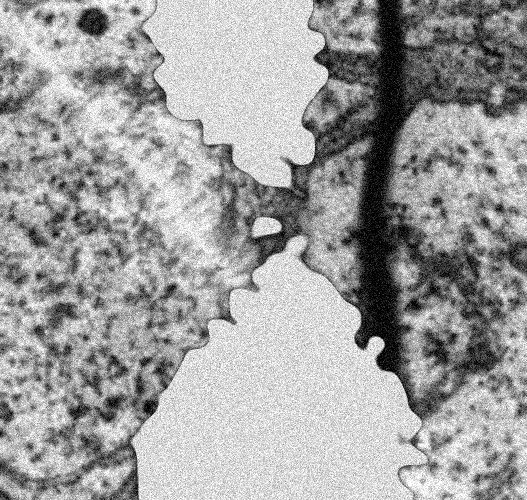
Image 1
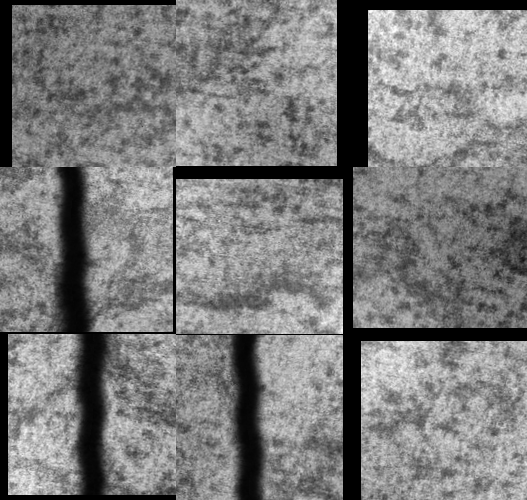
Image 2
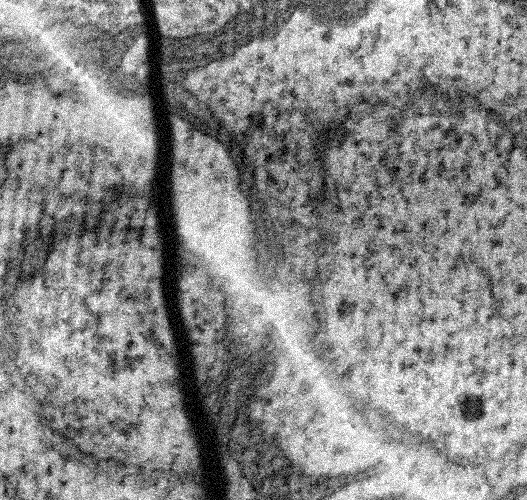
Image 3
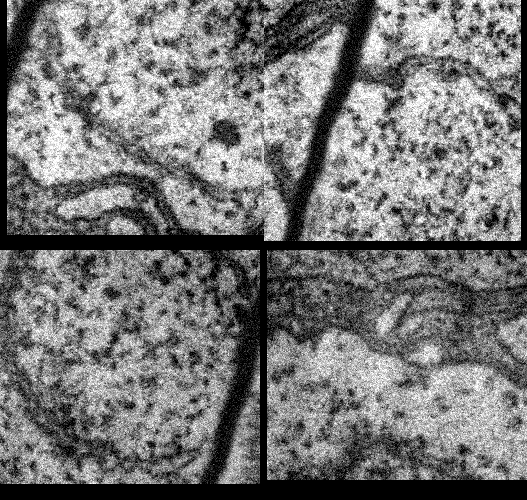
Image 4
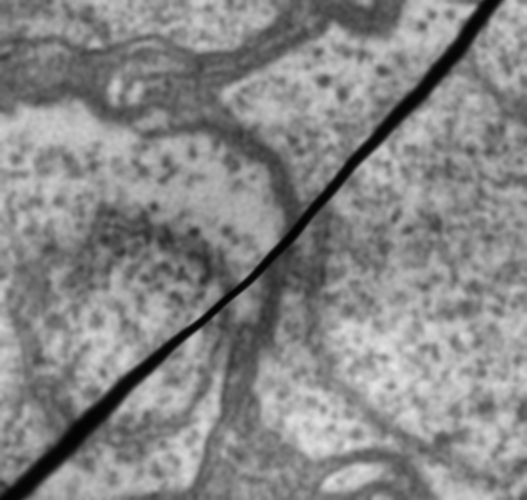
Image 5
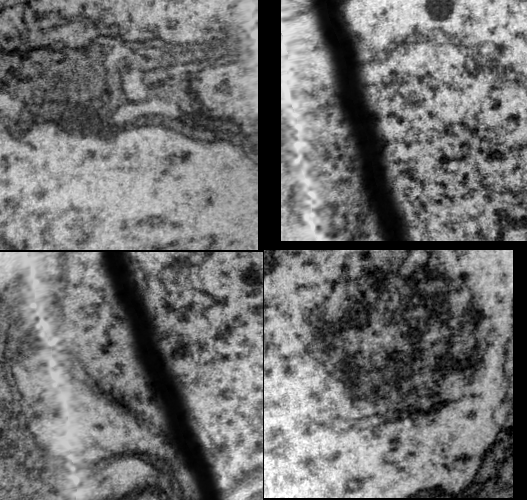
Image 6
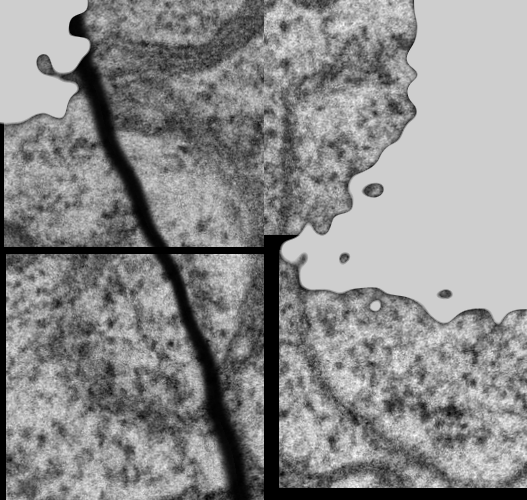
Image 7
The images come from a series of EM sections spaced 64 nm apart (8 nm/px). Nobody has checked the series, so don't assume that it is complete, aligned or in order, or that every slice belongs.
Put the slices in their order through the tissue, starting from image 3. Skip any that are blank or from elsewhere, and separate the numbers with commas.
3, 4, 5, 1, 7, 2, 6

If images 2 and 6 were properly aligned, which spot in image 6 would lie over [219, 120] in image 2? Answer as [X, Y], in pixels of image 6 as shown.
[349, 455]

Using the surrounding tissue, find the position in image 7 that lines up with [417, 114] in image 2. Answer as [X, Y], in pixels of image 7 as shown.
[484, 435]

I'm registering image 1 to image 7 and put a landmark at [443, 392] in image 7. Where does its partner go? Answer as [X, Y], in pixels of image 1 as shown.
[90, 393]

